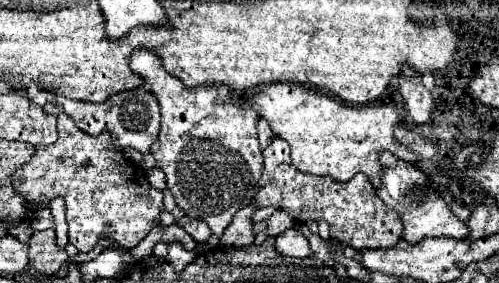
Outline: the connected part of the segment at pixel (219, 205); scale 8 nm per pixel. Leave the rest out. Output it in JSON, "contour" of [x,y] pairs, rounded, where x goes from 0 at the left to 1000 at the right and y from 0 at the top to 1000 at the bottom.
{"contour":[[[273,177],[261,205],[261,240],[289,276],[325,389],[321,473],[301,516],[301,537],[313,558],[313,587],[333,615],[357,735],[373,763],[417,792],[425,834],[413,848],[413,869],[433,876],[465,763],[505,714],[529,594],[513,488],[517,403],[505,382],[481,382],[469,353],[441,353],[437,304],[373,311],[369,290],[337,261],[321,219],[325,212],[297,177]]]}

